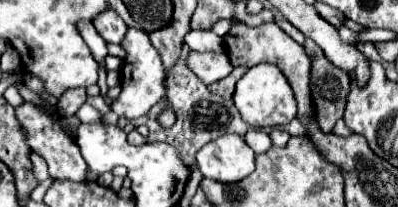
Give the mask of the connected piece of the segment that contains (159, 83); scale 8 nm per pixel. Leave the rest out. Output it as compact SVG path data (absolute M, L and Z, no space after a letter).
M129 29L121 47L127 51L125 65L121 67L121 81L123 81L123 91L111 105L111 109L127 119L135 119L145 115L153 105L165 99L165 67L161 63L159 51L151 45L149 35L141 29Z

